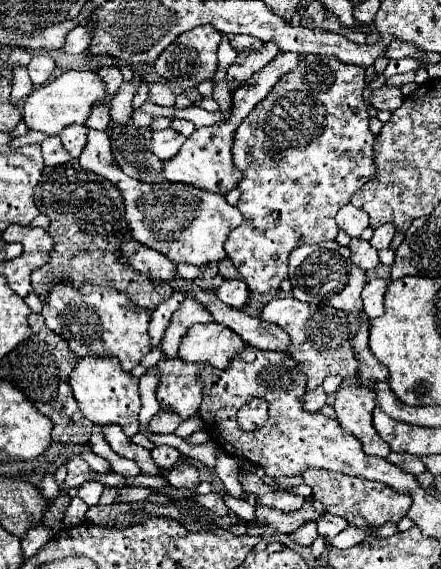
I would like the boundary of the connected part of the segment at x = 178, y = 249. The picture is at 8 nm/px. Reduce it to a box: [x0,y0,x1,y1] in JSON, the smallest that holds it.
[79,129,243,265]

